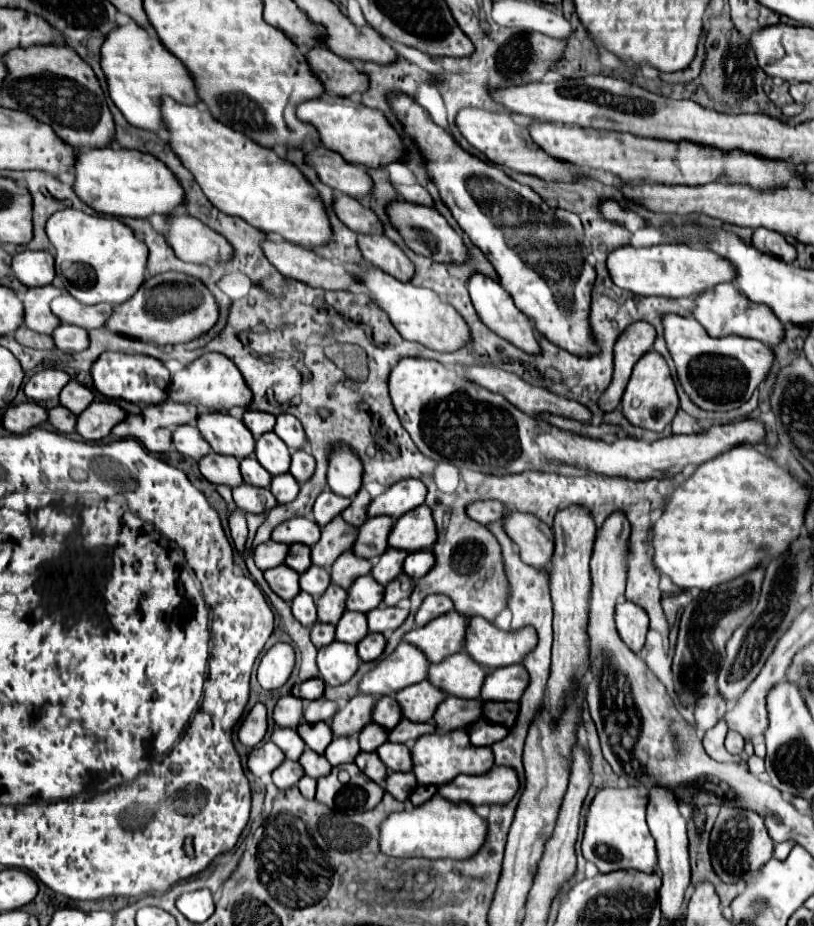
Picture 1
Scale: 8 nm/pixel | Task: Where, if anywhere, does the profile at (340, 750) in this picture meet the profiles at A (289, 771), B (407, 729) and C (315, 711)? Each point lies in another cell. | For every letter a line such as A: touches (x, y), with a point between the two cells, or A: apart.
A: apart
B: apart
C: apart

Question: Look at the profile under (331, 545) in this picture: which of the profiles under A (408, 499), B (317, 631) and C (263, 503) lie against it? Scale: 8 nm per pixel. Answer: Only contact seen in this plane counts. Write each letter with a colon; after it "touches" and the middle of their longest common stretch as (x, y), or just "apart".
A: apart
B: apart
C: apart

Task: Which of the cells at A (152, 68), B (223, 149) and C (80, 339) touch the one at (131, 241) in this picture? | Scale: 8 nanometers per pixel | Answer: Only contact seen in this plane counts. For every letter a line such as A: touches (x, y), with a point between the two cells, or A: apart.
A: apart
B: apart
C: apart

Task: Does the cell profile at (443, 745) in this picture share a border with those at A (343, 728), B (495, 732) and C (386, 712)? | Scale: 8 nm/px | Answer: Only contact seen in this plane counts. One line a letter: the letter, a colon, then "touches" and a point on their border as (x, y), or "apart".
A: apart
B: touches (474, 744)
C: apart

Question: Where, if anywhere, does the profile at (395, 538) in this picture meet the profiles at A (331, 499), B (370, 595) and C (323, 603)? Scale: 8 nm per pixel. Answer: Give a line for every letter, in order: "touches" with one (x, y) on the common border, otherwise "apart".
A: apart
B: apart
C: apart

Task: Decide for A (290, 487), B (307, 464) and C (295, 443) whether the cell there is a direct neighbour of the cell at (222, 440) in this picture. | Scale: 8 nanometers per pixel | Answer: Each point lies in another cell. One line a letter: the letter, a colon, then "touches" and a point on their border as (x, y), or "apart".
A: apart
B: apart
C: apart

